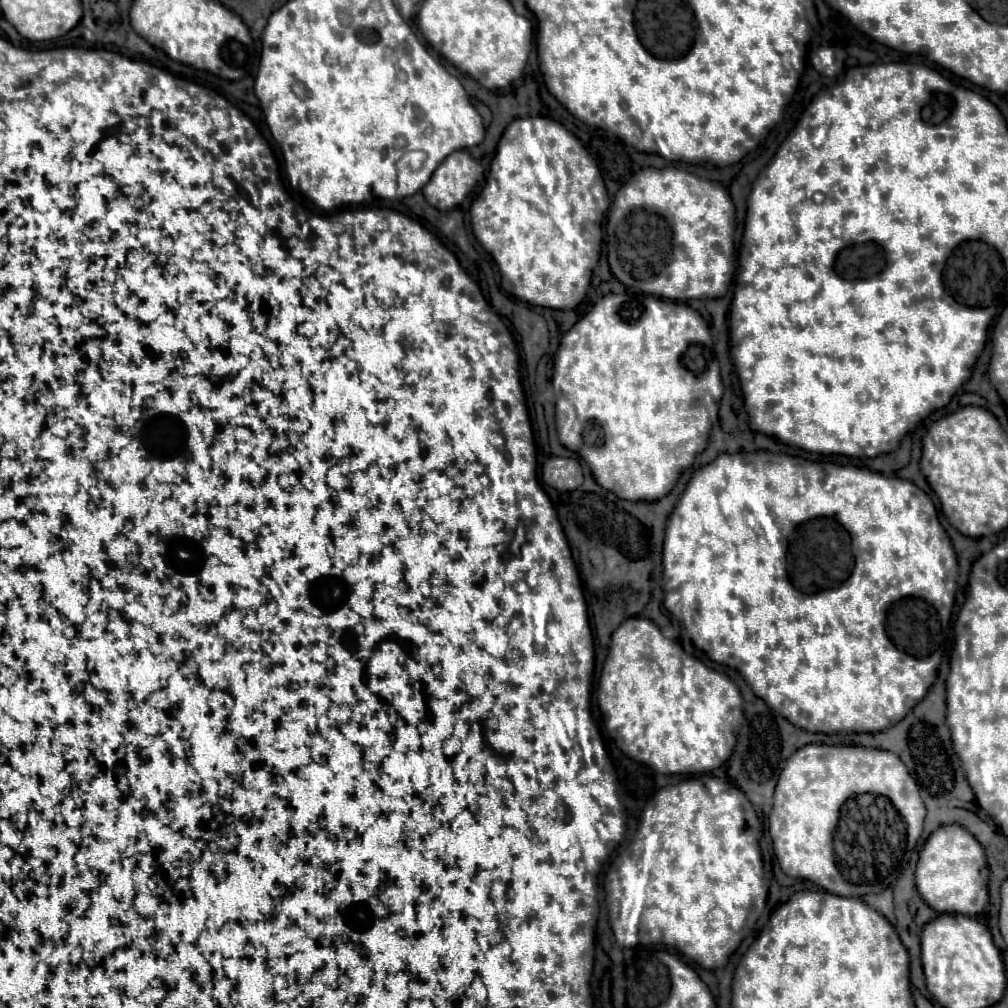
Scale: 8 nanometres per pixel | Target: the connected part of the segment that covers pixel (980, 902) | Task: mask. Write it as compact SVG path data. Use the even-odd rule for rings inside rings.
M959 824L939 826L919 852L915 870L915 884L921 898L937 912L953 912L965 916L977 916L987 906L987 878L989 868L983 846Z

